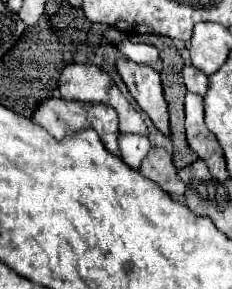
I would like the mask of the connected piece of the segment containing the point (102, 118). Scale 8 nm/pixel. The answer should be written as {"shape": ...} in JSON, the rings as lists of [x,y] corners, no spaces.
{"shape":[[[46,99],[40,103],[40,109],[36,109],[34,113],[34,121],[38,125],[42,125],[54,139],[62,141],[66,135],[70,133],[78,133],[78,131],[84,131],[84,129],[94,129],[100,137],[100,141],[104,143],[104,147],[120,157],[120,147],[118,147],[118,135],[120,135],[120,129],[118,129],[118,115],[112,107],[108,105],[92,105],[92,103],[78,103],[78,101],[64,101],[64,99]]]}

